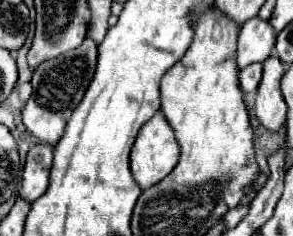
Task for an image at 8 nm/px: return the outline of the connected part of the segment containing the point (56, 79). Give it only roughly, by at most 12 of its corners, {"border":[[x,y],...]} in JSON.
{"border":[[86,37],[40,63],[22,111],[38,141],[56,145],[94,77]]}

